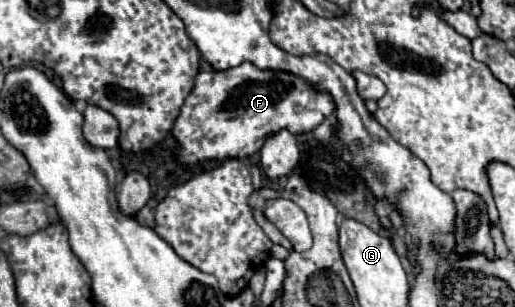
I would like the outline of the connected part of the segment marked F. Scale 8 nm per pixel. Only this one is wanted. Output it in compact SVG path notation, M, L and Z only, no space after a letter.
M241 63L239 67L225 69L225 71L211 71L211 73L199 73L193 85L193 91L185 99L185 105L173 125L173 135L179 141L179 161L183 165L197 165L205 159L247 159L253 153L257 153L265 141L267 135L289 129L291 133L309 133L317 125L321 125L331 113L335 111L333 97L327 91L317 91L311 87L305 79L283 73L283 71L271 71L271 69L257 69L253 63Z

